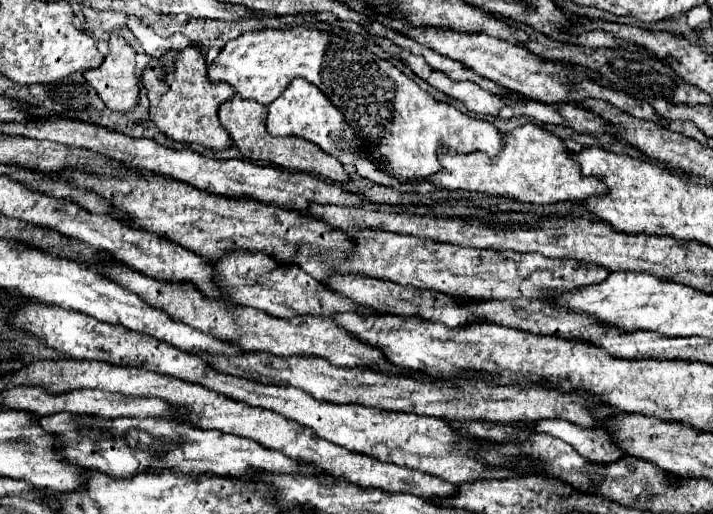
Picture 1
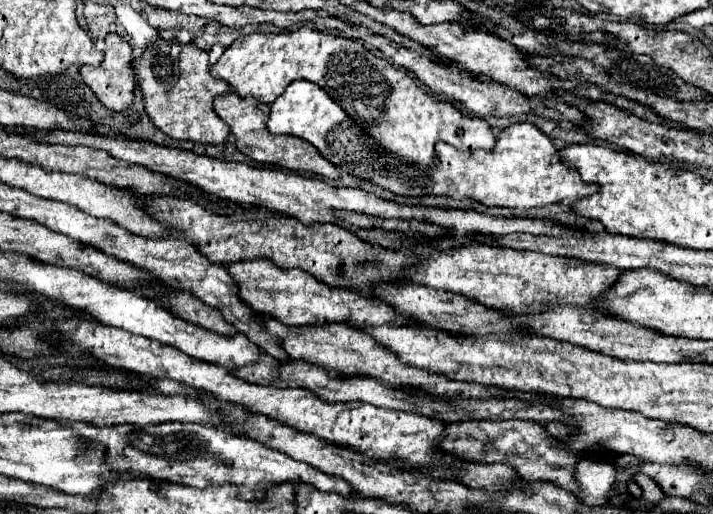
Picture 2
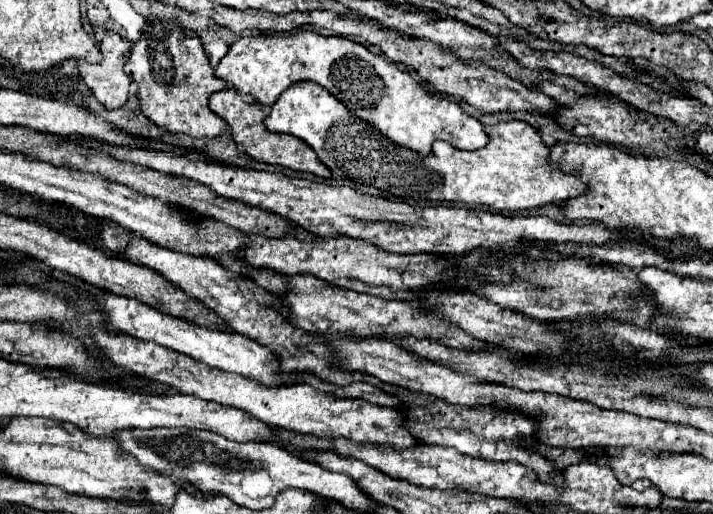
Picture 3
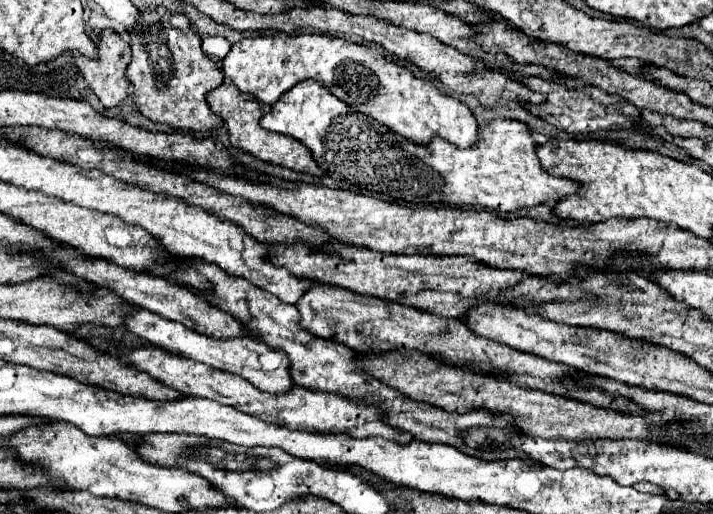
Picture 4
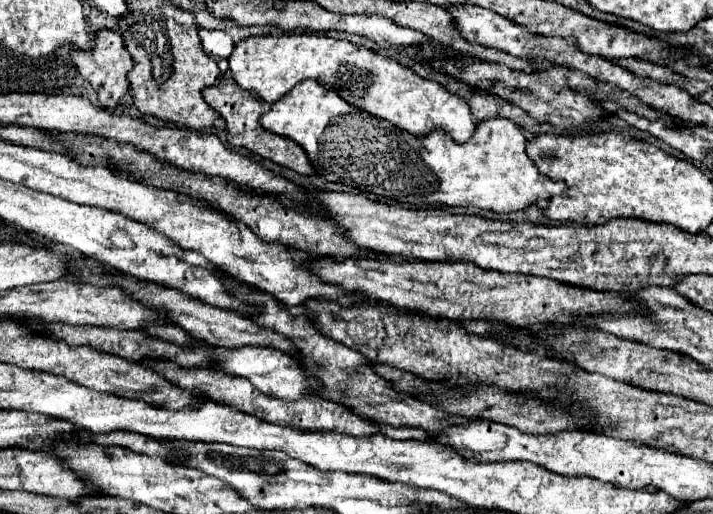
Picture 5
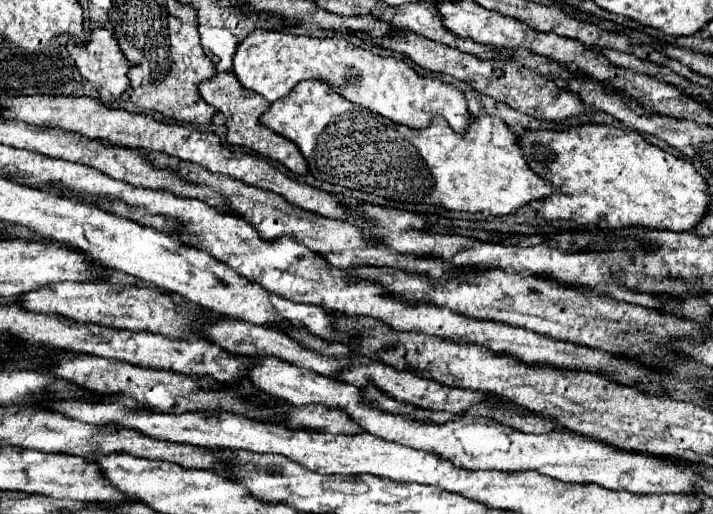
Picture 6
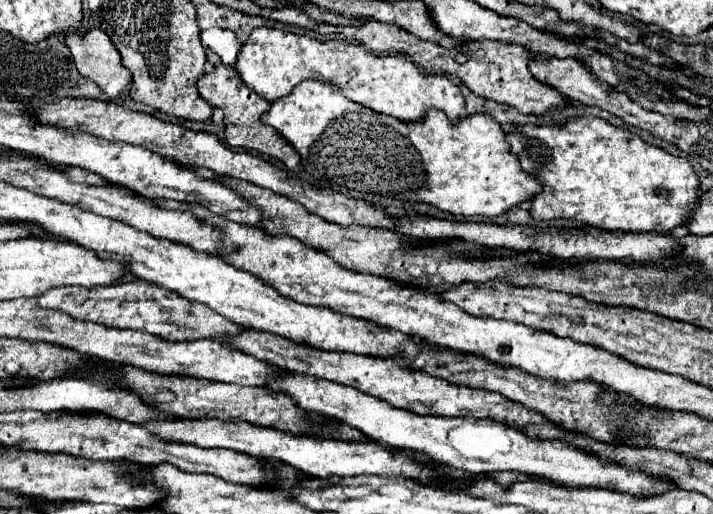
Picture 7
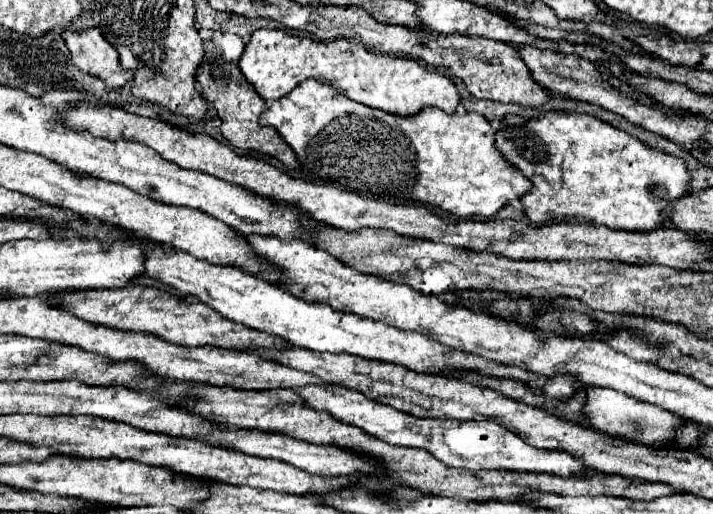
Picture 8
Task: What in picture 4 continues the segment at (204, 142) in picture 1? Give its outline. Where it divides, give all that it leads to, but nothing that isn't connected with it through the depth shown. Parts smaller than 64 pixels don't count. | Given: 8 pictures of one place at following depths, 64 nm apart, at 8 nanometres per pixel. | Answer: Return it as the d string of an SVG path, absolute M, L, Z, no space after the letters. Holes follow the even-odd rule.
M164 6L142 8L130 30L132 64L126 70L134 86L134 104L150 120L170 124L184 132L210 132L222 126L222 118L214 114L206 102L206 92L222 84L224 74L202 52L198 34L188 28L180 30L172 24L190 24L184 14L172 14Z

